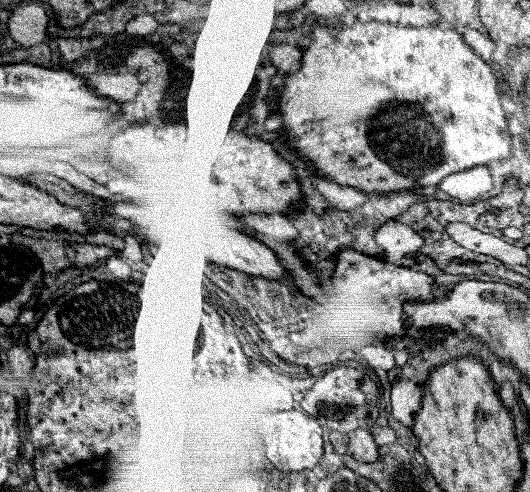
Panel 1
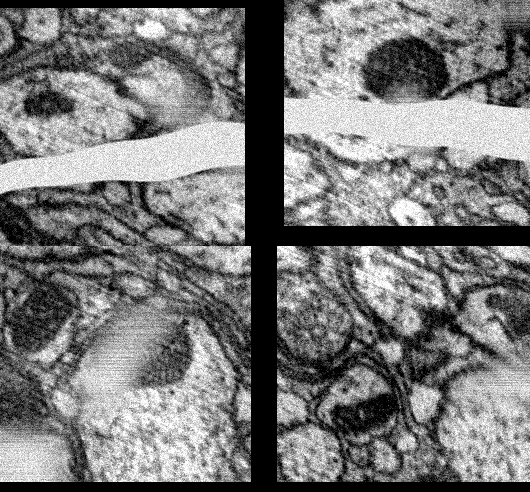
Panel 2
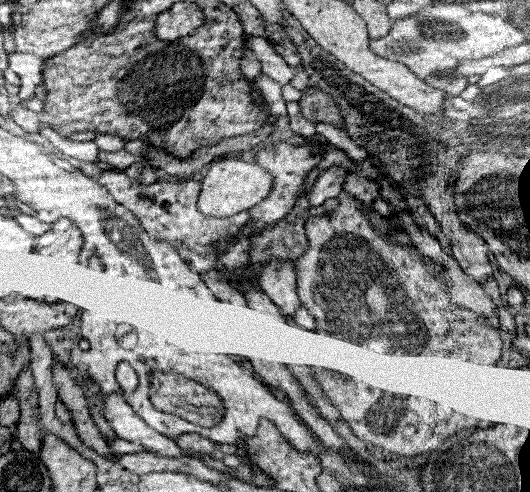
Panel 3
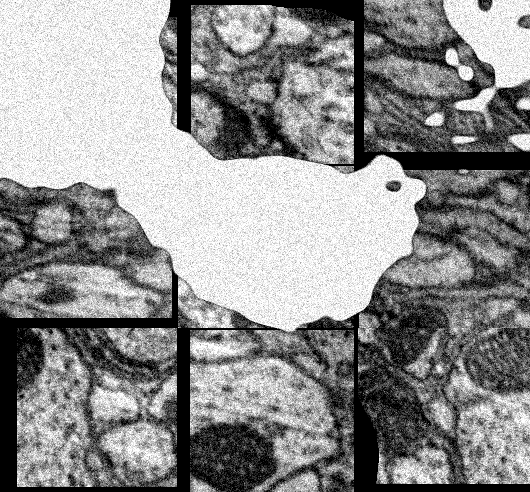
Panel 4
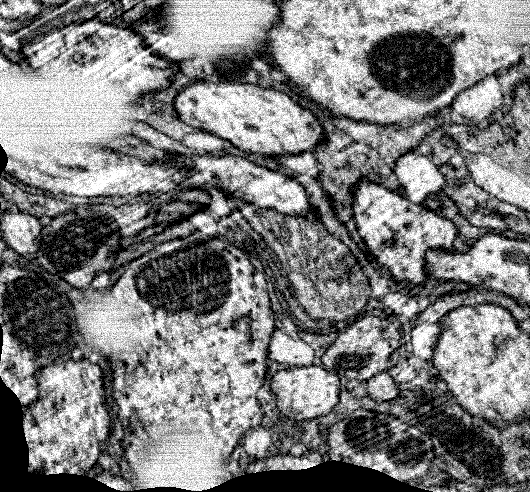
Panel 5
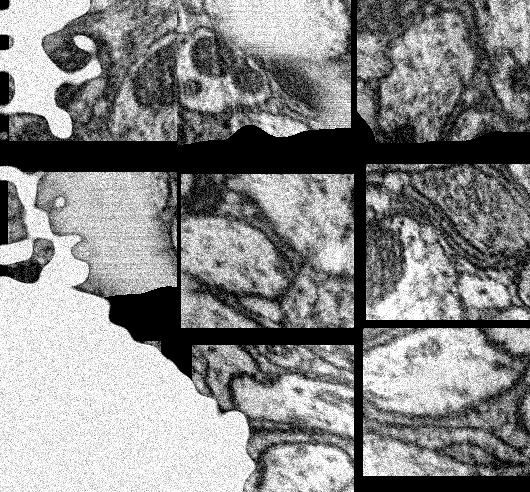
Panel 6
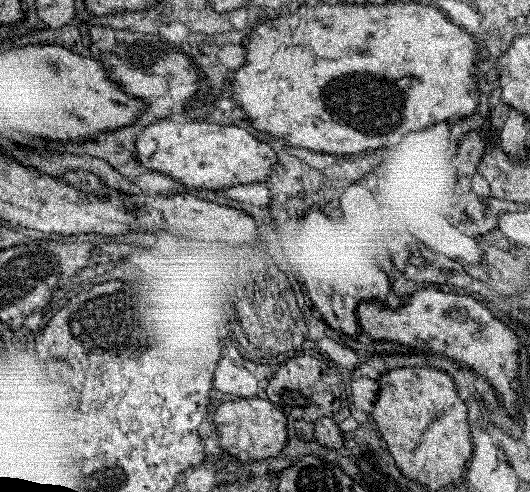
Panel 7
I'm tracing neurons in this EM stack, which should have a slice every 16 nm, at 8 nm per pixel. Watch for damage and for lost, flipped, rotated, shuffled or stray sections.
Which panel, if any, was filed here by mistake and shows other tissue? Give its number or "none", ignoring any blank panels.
3

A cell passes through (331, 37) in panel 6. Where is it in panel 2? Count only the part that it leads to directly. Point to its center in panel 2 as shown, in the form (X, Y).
(492, 445)

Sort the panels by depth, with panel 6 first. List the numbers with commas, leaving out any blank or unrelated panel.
6, 7, 5, 1, 4, 2

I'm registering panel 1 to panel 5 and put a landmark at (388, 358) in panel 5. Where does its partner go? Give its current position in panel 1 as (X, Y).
(367, 414)

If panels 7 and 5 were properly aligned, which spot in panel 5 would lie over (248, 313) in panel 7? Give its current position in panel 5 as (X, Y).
(303, 286)

